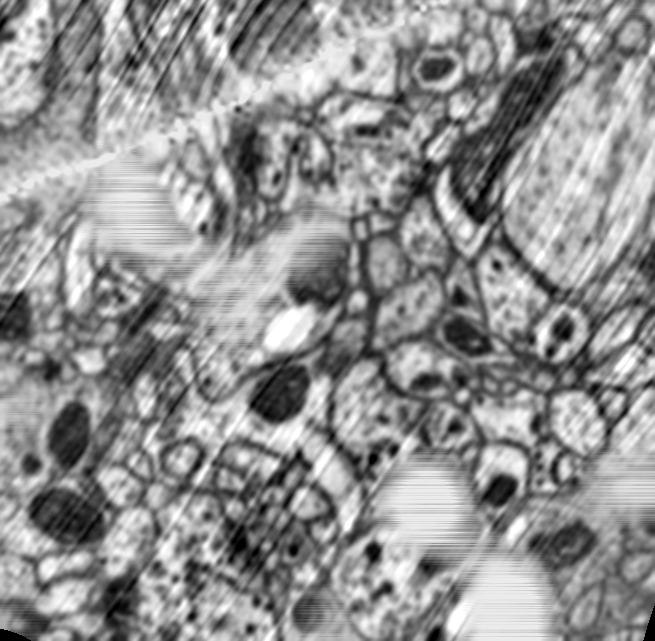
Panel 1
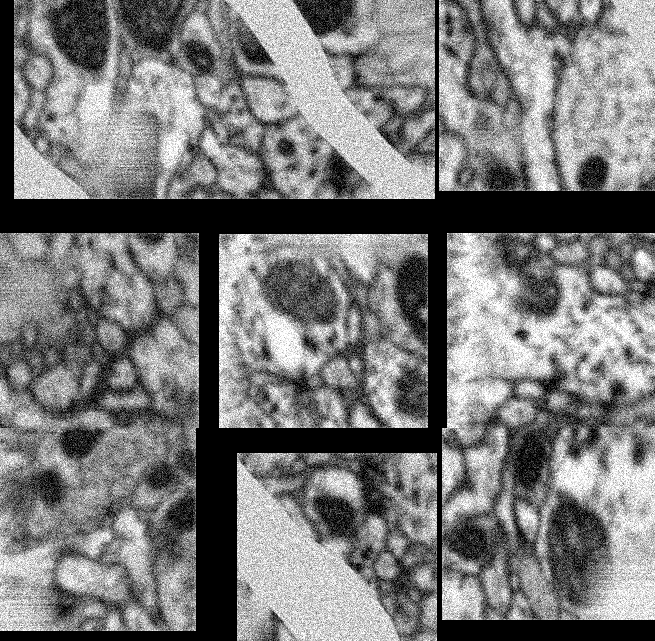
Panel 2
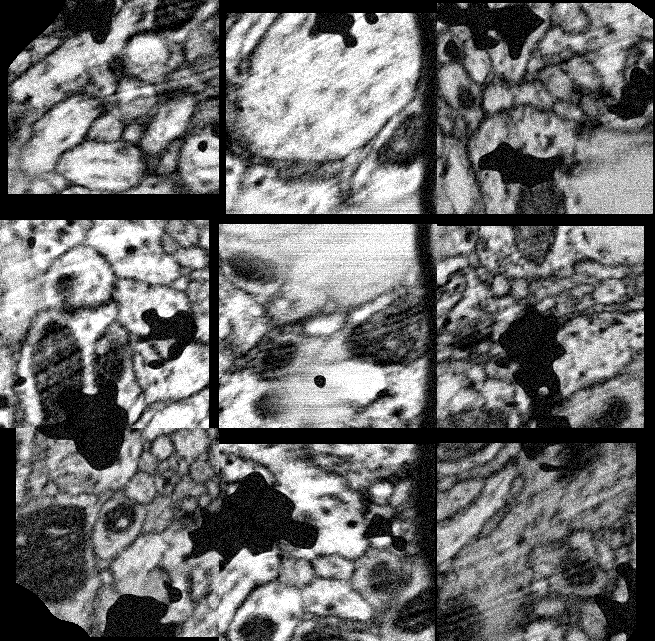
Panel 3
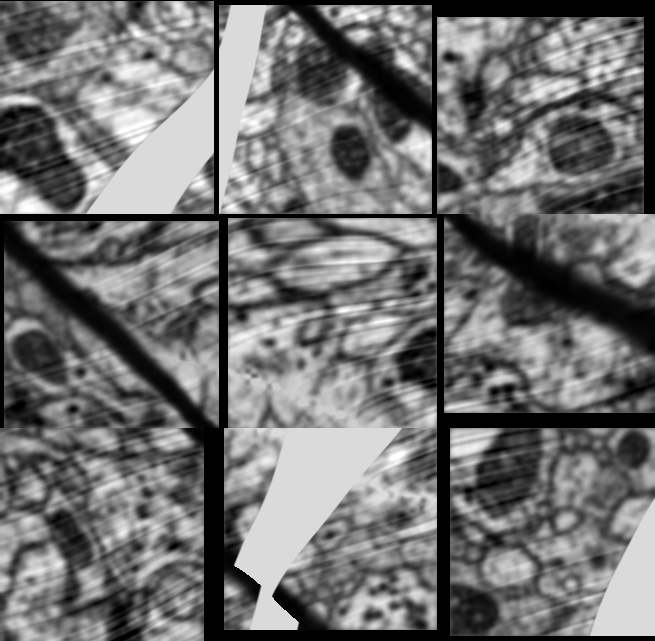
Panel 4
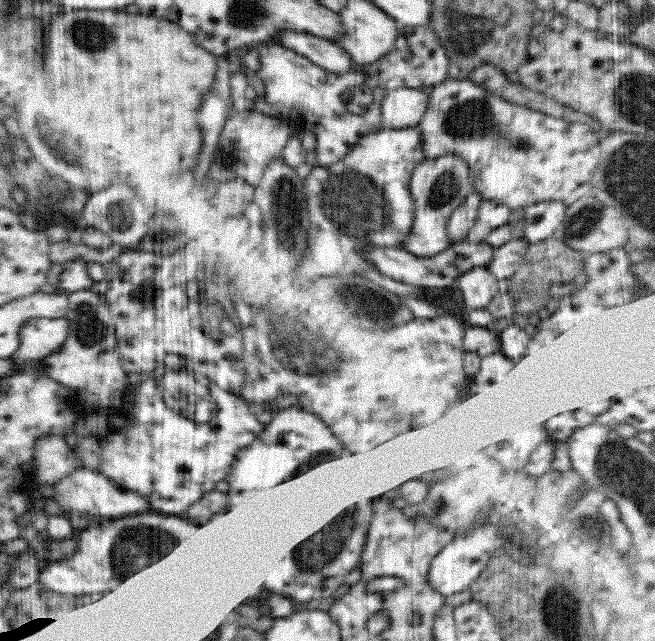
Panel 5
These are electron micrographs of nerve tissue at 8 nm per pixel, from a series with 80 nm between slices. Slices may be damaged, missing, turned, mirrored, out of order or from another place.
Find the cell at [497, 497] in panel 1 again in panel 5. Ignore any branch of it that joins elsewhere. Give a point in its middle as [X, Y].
[403, 109]

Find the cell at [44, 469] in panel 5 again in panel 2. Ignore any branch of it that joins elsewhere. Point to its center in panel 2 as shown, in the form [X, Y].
[605, 280]

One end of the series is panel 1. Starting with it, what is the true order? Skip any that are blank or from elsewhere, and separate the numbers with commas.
1, 3, 2, 4, 5

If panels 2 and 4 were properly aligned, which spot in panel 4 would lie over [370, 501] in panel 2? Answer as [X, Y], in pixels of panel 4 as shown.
[144, 454]

